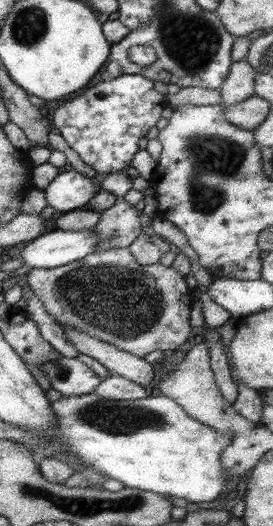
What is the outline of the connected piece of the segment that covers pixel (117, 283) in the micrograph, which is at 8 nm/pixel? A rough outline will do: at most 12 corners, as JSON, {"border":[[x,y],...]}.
{"border":[[127,248],[26,283],[46,313],[138,358],[190,335],[194,294]]}

